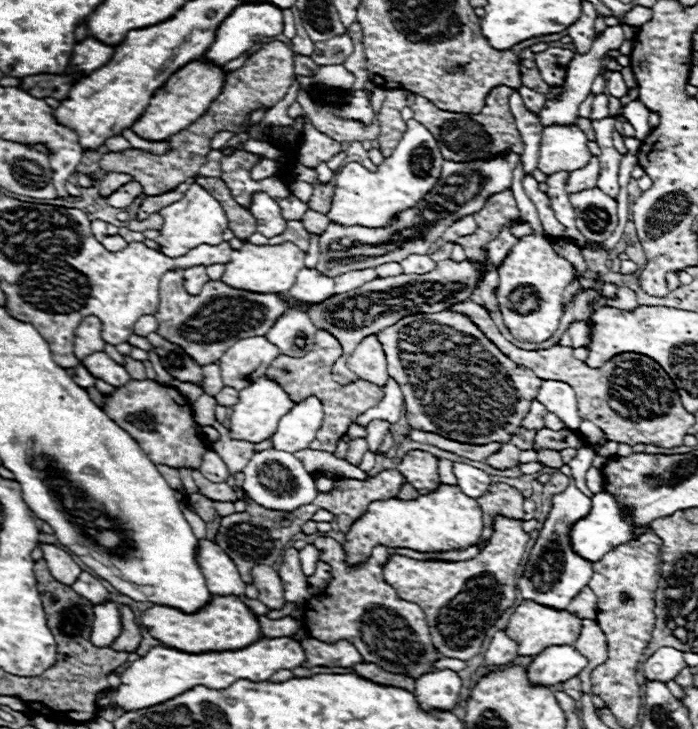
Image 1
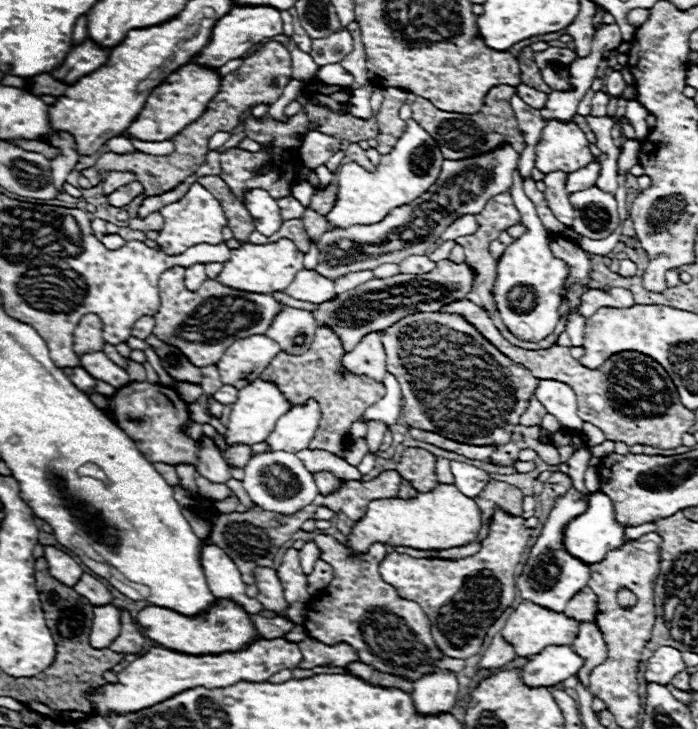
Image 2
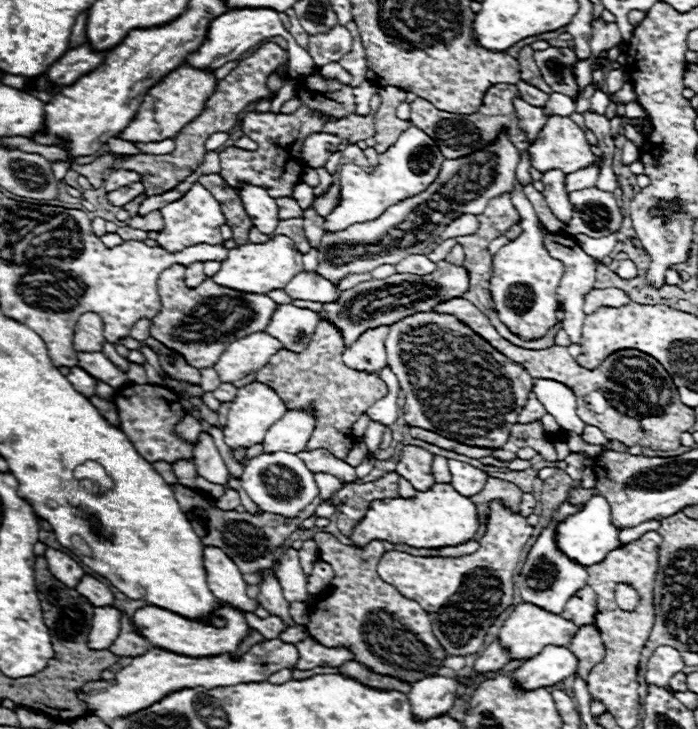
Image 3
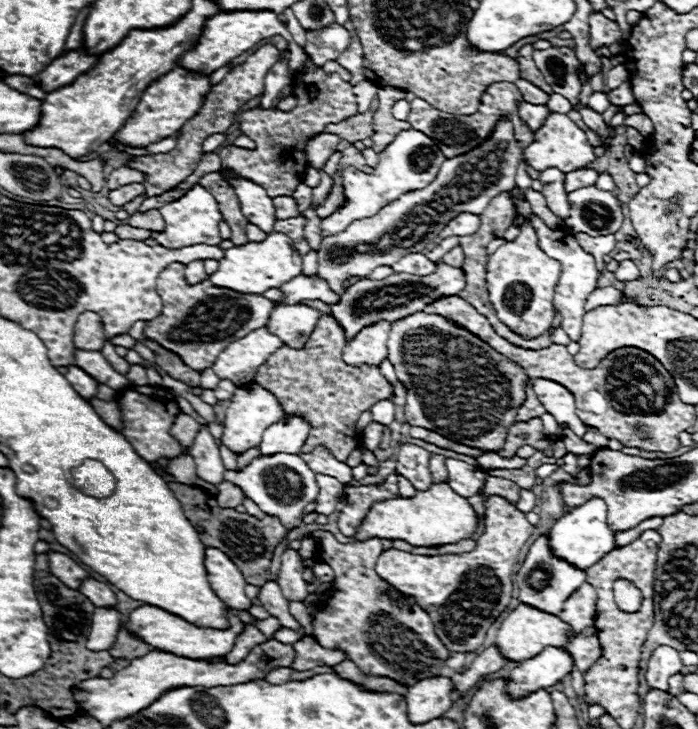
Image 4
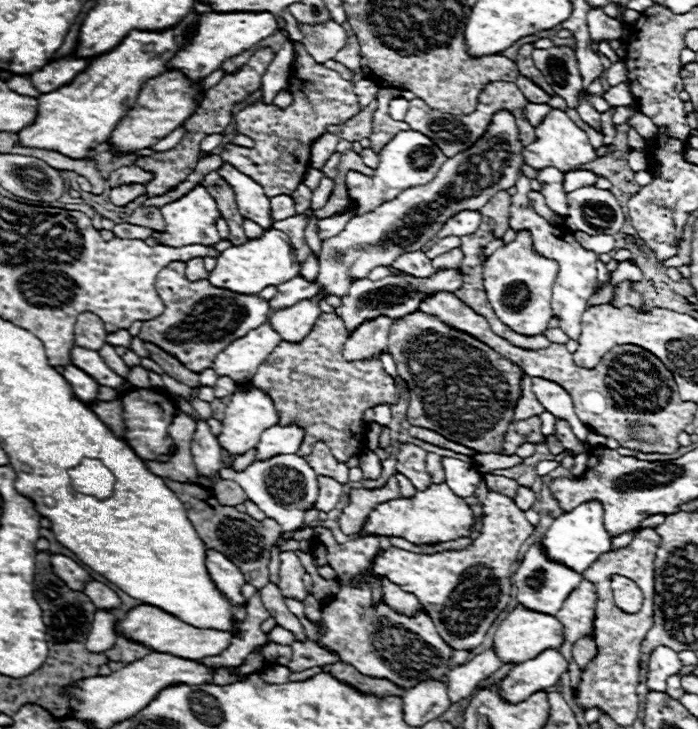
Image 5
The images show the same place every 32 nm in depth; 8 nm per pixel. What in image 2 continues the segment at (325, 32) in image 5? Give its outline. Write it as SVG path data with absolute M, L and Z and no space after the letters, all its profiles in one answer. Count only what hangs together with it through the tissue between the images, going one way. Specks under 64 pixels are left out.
M346 28L336 30L328 38L312 38L310 56L318 66L340 62L350 52L352 52L352 36Z

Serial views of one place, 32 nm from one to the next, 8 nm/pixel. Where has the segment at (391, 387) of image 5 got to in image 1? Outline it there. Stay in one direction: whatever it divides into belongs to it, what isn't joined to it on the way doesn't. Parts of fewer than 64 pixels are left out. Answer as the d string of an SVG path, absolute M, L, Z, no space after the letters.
M318 330L314 348L304 358L292 358L286 354L278 354L272 360L272 366L268 366L268 370L264 374L266 378L280 382L280 386L284 386L284 390L290 394L290 398L294 402L302 402L304 398L308 398L312 394L316 394L320 398L320 402L324 402L324 426L320 426L320 430L316 432L316 438L310 446L312 450L336 452L338 440L348 432L348 426L360 414L364 414L368 408L376 406L384 396L384 388L380 388L368 380L362 380L362 378L358 378L350 384L334 382L332 380L332 366L340 356L342 356L340 342L332 334L328 334L326 330Z

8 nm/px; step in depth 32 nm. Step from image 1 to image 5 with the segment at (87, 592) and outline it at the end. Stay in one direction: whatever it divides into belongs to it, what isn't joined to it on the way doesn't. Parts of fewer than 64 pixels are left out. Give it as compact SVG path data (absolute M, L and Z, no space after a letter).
M92 580L92 582L86 584L84 594L88 594L88 598L94 602L94 606L98 610L102 610L102 608L104 610L116 610L122 604L120 598L118 598L118 594L114 590L110 590L106 584L96 582L96 580Z

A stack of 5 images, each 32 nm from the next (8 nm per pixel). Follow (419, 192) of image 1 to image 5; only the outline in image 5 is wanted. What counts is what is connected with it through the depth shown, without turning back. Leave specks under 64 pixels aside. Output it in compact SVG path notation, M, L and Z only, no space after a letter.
M414 130L398 132L380 150L380 166L376 168L374 178L366 178L366 176L358 176L356 172L348 172L348 192L350 192L352 200L358 204L358 208L356 208L356 212L350 212L350 214L338 214L338 216L318 220L316 226L318 226L320 240L332 238L334 234L340 234L348 220L352 220L354 216L362 216L366 212L372 212L382 202L396 198L402 190L406 190L410 186L422 186L422 184L430 182L436 176L436 172L440 170L440 166L444 164L444 160L446 160L446 156L442 154L442 150L428 136L424 136L420 132L414 132Z

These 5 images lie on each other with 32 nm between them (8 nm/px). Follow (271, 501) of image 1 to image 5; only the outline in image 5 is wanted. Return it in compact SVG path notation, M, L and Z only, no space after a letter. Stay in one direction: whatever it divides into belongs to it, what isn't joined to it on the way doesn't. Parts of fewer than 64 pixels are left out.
M280 454L264 462L252 462L244 472L224 468L220 476L238 482L246 492L246 498L252 500L268 518L276 520L284 532L292 532L304 524L304 514L316 502L318 496L316 472L304 458L296 454Z

